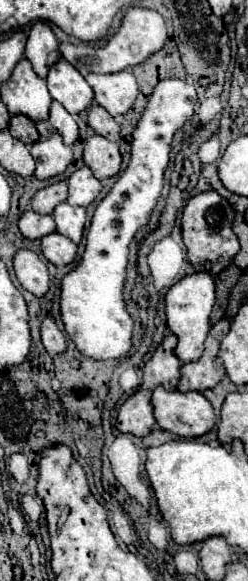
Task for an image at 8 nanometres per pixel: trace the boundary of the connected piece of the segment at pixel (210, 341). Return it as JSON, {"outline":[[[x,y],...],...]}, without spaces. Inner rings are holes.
{"outline":[[[221,319],[219,323],[215,323],[207,335],[205,341],[205,351],[197,361],[191,363],[183,363],[181,367],[181,383],[179,383],[179,391],[205,391],[215,387],[223,377],[225,377],[225,367],[221,363],[221,359],[217,357],[219,351],[219,343],[221,339],[227,335],[229,331],[229,321]]]}

